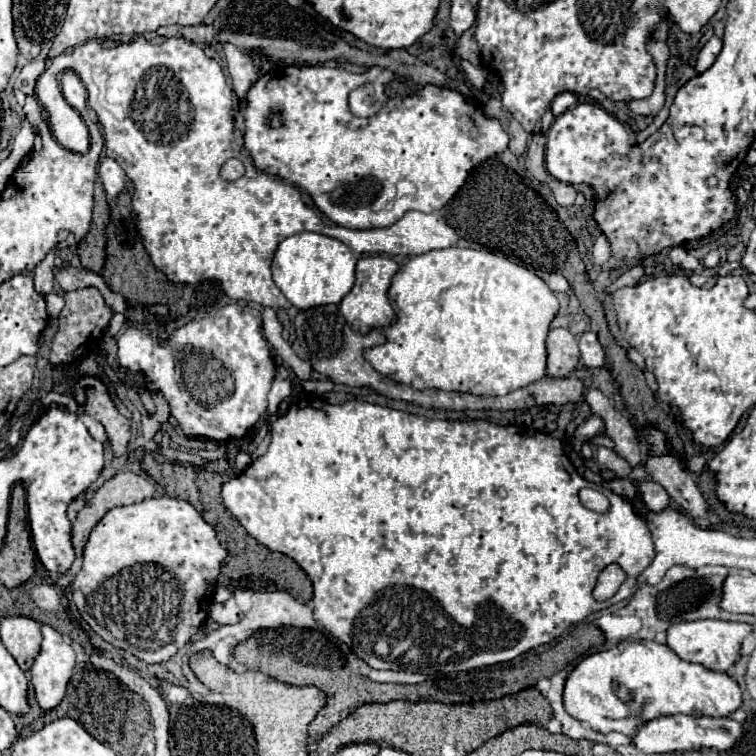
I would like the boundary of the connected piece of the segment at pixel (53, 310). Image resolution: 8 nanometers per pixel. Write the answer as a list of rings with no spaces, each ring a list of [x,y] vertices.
[[[48,294],[46,296],[46,306],[48,306],[48,314],[52,316],[52,318],[56,318],[58,314],[60,314],[60,310],[64,308],[64,298],[60,296],[60,294]]]

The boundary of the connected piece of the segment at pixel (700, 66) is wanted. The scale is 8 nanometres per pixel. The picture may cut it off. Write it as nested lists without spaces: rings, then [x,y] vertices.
[[[712,36],[706,44],[704,44],[704,48],[700,50],[700,54],[698,54],[698,64],[696,64],[696,70],[698,72],[704,72],[704,70],[708,70],[712,64],[714,64],[714,60],[716,60],[716,56],[720,54],[720,50],[722,50],[722,38],[720,36]]]

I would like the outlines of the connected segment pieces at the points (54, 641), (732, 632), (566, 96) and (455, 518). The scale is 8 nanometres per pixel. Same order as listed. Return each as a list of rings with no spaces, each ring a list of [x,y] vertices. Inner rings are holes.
[[[42,624],[42,634],[42,650],[30,668],[30,680],[38,706],[48,712],[54,710],[66,694],[66,686],[76,664],[76,654],[52,626]]]
[[[696,620],[672,624],[668,630],[668,646],[686,662],[702,664],[708,670],[728,672],[740,658],[742,640],[752,632],[750,624],[726,622],[726,620]]]
[[[562,92],[562,94],[558,94],[556,98],[554,98],[554,102],[552,102],[552,112],[554,112],[554,116],[560,116],[566,108],[570,108],[572,104],[576,102],[576,96],[572,94],[572,92]]]
[[[306,396],[302,400],[298,400],[296,404],[292,404],[292,408],[276,418],[272,422],[272,442],[268,446],[268,452],[258,458],[256,462],[252,462],[240,476],[232,478],[230,482],[224,484],[222,488],[222,500],[226,504],[226,508],[240,520],[240,524],[246,528],[246,532],[258,540],[260,544],[264,544],[268,550],[272,552],[282,552],[286,554],[288,558],[292,558],[294,562],[298,562],[298,566],[310,576],[312,584],[314,584],[314,620],[318,624],[322,624],[336,640],[340,640],[342,644],[346,644],[358,658],[362,658],[368,666],[372,668],[378,668],[378,670],[402,670],[402,672],[420,672],[420,674],[450,674],[450,672],[462,672],[462,670],[472,670],[472,668],[482,668],[482,666],[492,666],[492,664],[498,664],[498,662],[506,662],[506,660],[512,660],[536,646],[542,646],[542,644],[548,644],[550,640],[558,638],[562,632],[566,632],[570,626],[574,626],[576,622],[584,620],[588,614],[592,612],[598,612],[598,610],[604,610],[608,608],[610,604],[616,604],[616,602],[622,602],[626,598],[630,598],[636,590],[638,590],[638,582],[636,582],[636,576],[654,560],[654,542],[652,542],[652,536],[650,536],[650,530],[646,526],[646,522],[638,516],[638,512],[634,510],[634,506],[624,500],[622,496],[614,494],[612,490],[604,488],[604,486],[598,486],[594,482],[588,482],[584,480],[576,468],[570,464],[568,456],[564,454],[562,450],[562,444],[560,440],[548,436],[546,432],[538,432],[538,430],[522,430],[520,426],[496,426],[496,424],[490,424],[490,422],[484,422],[484,420],[472,420],[472,422],[448,422],[448,420],[428,420],[424,416],[416,416],[416,414],[406,414],[406,412],[400,412],[400,410],[394,410],[394,408],[388,408],[388,406],[378,406],[378,404],[368,404],[368,402],[360,402],[360,400],[348,400],[344,404],[328,404],[326,400],[318,398],[318,396]],[[582,488],[594,488],[598,492],[602,492],[608,500],[610,500],[610,510],[606,514],[598,514],[598,512],[592,512],[588,508],[584,508],[580,504],[580,498],[578,498],[578,492]],[[610,562],[616,562],[622,566],[622,570],[626,572],[626,580],[624,584],[620,586],[620,590],[610,598],[610,600],[604,600],[604,602],[596,602],[592,598],[592,590],[596,586],[596,578],[598,574],[602,572],[602,568]]]

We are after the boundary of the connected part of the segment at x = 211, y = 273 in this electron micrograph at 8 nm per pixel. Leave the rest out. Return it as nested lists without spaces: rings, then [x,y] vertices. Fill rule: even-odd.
[[[144,36],[130,40],[114,48],[102,48],[98,40],[88,40],[76,46],[70,54],[56,56],[47,70],[38,78],[35,95],[46,112],[50,112],[48,122],[54,132],[54,138],[72,152],[88,150],[88,128],[82,116],[64,100],[60,84],[55,89],[55,76],[72,70],[80,76],[82,84],[88,90],[88,106],[98,114],[98,120],[104,130],[106,154],[116,158],[124,166],[126,176],[134,182],[132,208],[138,214],[138,228],[144,240],[146,252],[150,254],[156,268],[160,268],[168,280],[180,284],[196,284],[202,280],[218,280],[224,286],[224,292],[232,300],[258,302],[268,308],[290,308],[290,302],[274,284],[270,274],[270,262],[278,244],[298,232],[318,232],[330,238],[336,238],[350,246],[356,254],[426,254],[430,250],[440,250],[454,246],[458,234],[446,224],[442,214],[430,212],[406,212],[398,222],[388,228],[374,230],[350,230],[336,224],[322,224],[318,212],[304,204],[302,192],[282,180],[276,180],[262,170],[256,170],[250,156],[234,140],[234,94],[226,82],[224,70],[214,58],[208,58],[204,50],[184,40],[182,36],[166,38],[162,44],[150,44]],[[228,158],[240,158],[246,166],[246,174],[236,182],[226,182],[220,178],[220,166]]]

